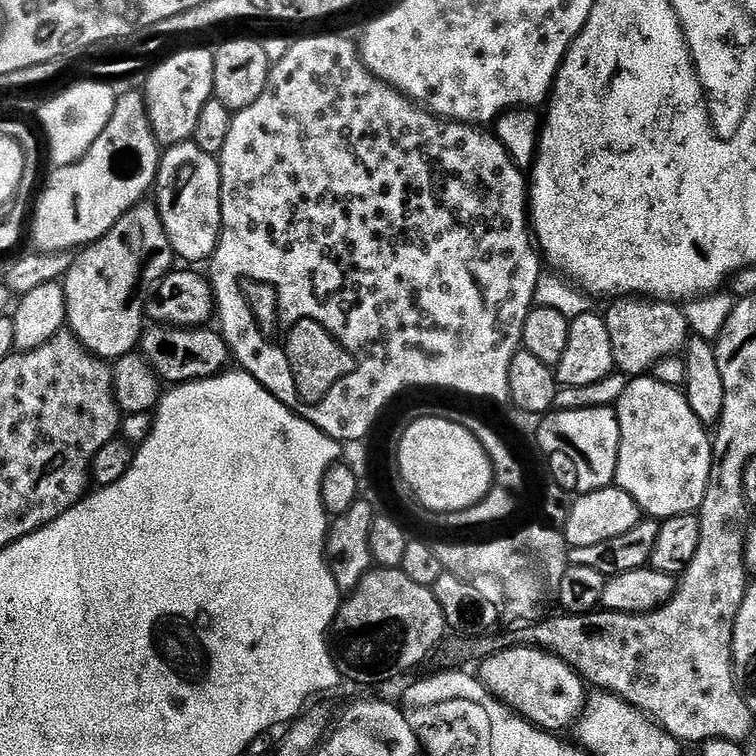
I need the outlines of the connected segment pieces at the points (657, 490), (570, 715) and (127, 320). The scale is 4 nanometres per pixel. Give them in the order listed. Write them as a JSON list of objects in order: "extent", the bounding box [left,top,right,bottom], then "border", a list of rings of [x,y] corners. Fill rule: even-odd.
[{"extent":[614,374,713,522],"border":[[[645,374],[629,379],[622,398],[614,405],[620,427],[620,457],[616,467],[615,487],[621,488],[639,506],[645,517],[663,522],[675,516],[699,513],[706,498],[712,473],[713,437],[690,408],[687,395],[679,387],[667,385]]]},{"extent":[478,646,590,734],"border":[[[508,646],[503,650],[483,657],[478,678],[484,687],[537,728],[553,734],[563,733],[563,728],[571,729],[590,699],[584,677],[565,660],[542,648]]]},{"extent":[63,202,174,362],"border":[[[152,202],[134,205],[110,229],[101,240],[88,245],[73,259],[68,273],[64,275],[63,286],[66,294],[67,327],[77,336],[80,345],[92,355],[105,362],[115,362],[121,356],[129,355],[139,345],[146,327],[146,305],[157,289],[157,285],[173,271],[174,253],[162,226],[159,207]]]}]

